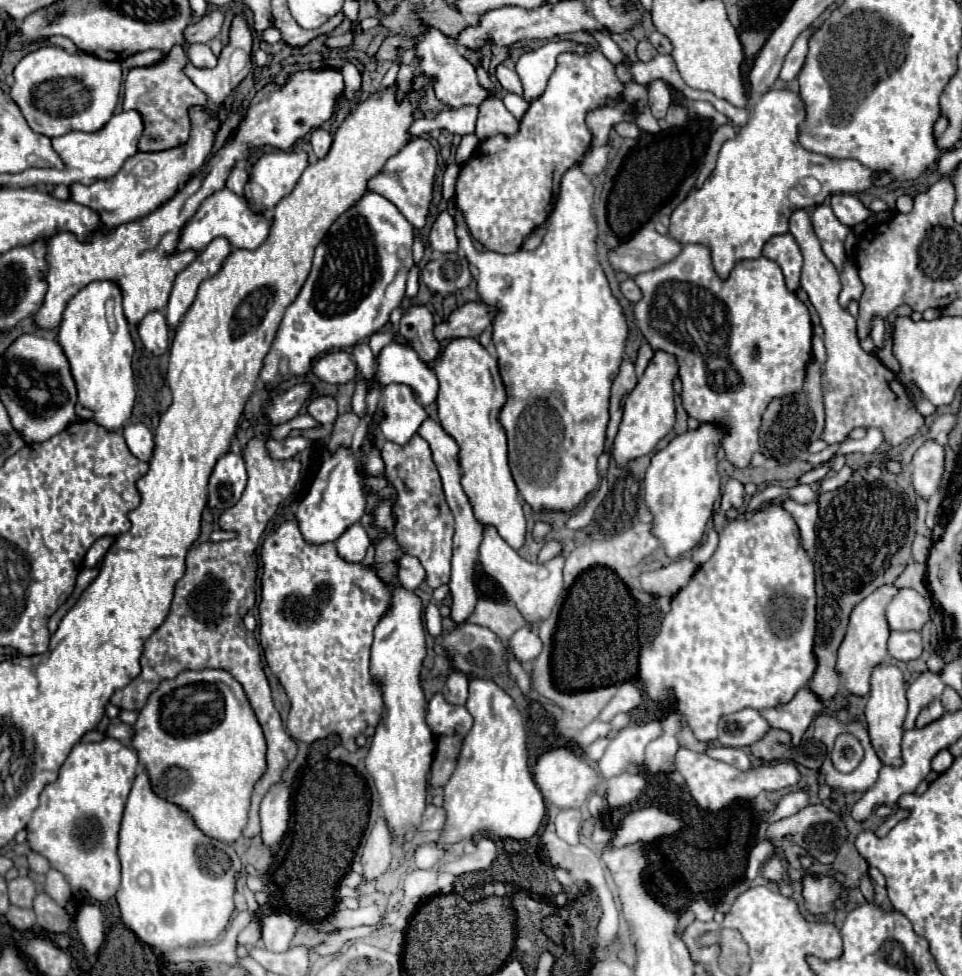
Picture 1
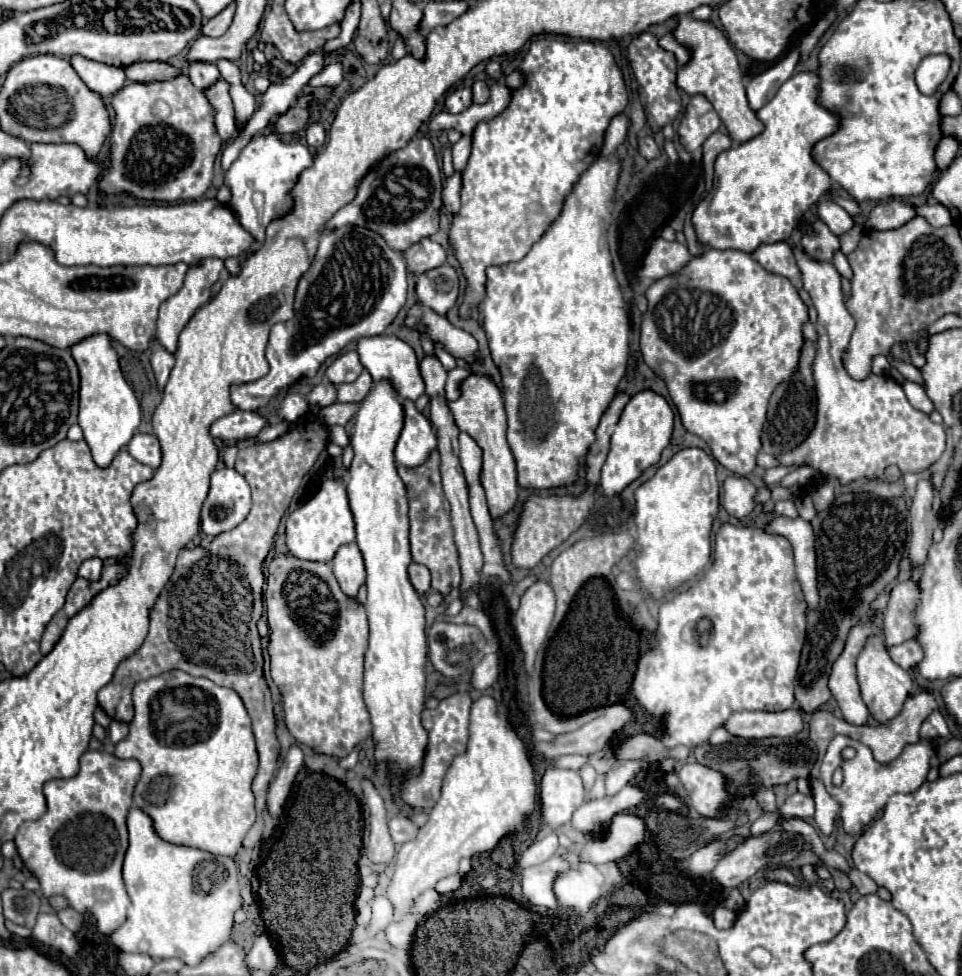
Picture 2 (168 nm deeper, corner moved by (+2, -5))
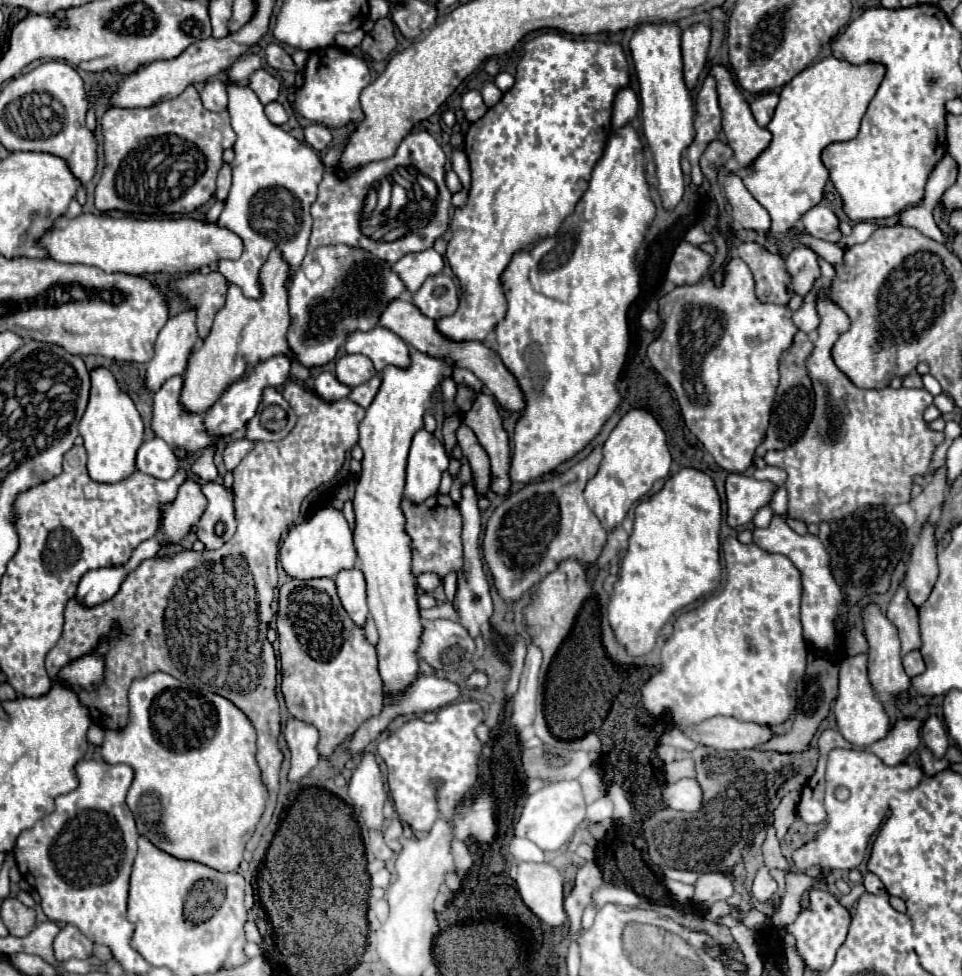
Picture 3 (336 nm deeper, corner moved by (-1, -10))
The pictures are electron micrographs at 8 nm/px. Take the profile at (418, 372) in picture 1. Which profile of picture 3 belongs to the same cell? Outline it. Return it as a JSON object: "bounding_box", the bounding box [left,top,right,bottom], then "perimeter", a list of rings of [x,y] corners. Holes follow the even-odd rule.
{"bounding_box":[345,325,409,371],"perimeter":[[[375,325],[369,331],[349,333],[345,341],[345,351],[367,355],[377,371],[385,369],[387,365],[409,365],[409,347],[405,345],[405,341],[381,325]]]}

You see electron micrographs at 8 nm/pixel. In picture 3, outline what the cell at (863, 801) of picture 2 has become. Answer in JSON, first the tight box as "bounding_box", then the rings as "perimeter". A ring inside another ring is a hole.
{"bounding_box":[793,749,923,871],"perimeter":[[[833,749],[827,759],[827,791],[825,791],[825,809],[827,821],[825,827],[803,843],[803,847],[793,851],[793,867],[797,871],[809,869],[813,865],[821,869],[855,869],[861,865],[867,853],[867,845],[873,833],[879,829],[883,821],[891,793],[907,791],[917,787],[923,779],[923,771],[919,767],[911,767],[901,763],[897,767],[885,767],[873,753],[869,751],[851,751],[851,749]],[[847,787],[851,797],[847,801],[835,799],[835,789]]]}

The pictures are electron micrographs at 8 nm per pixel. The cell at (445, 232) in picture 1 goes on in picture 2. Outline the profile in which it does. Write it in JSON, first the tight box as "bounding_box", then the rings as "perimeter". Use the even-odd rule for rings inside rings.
{"bounding_box":[404,242,446,274],"perimeter":[[[418,242],[404,252],[404,260],[414,274],[422,274],[446,262],[446,250],[438,242]]]}

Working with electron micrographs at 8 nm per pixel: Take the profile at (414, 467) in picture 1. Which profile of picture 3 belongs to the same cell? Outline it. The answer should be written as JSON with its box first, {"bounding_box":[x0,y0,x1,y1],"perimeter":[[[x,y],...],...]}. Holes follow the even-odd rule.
{"bounding_box":[401,495,463,577],"perimeter":[[[439,495],[435,499],[431,499],[433,503],[421,503],[421,505],[413,505],[407,499],[401,501],[401,511],[405,515],[405,531],[411,537],[411,571],[413,575],[421,575],[421,573],[437,573],[439,577],[445,577],[449,571],[461,571],[463,567],[463,541],[461,541],[461,513],[459,507],[451,501],[449,495]]]}

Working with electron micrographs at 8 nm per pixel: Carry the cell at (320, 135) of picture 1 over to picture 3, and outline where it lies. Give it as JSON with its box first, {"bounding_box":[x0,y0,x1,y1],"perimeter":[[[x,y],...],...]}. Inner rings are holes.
{"bounding_box":[305,123,331,151],"perimeter":[[[313,123],[305,127],[305,143],[309,143],[317,151],[325,151],[331,145],[331,133],[327,127]]]}

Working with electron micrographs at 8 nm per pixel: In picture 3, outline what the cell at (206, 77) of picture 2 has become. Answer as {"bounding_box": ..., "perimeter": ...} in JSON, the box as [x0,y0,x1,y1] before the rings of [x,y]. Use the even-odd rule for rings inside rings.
{"bounding_box":[201,81,227,111],"perimeter":[[[207,81],[201,91],[201,99],[205,109],[209,111],[225,111],[227,109],[227,89],[221,81]]]}

